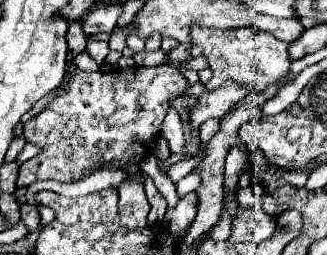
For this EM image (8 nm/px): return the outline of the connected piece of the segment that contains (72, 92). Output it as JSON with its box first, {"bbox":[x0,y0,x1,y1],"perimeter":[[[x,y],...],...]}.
{"bbox":[18,64,188,188],"perimeter":[[[72,64],[66,66],[66,74],[70,76],[66,82],[64,92],[58,92],[48,106],[34,118],[30,118],[24,124],[24,138],[26,142],[32,142],[34,146],[42,148],[42,152],[24,162],[20,166],[20,174],[18,174],[18,188],[20,186],[30,186],[32,182],[38,180],[58,180],[58,182],[76,182],[82,180],[84,176],[90,174],[90,170],[94,166],[100,168],[112,168],[110,162],[114,158],[126,160],[132,156],[148,156],[152,152],[152,144],[160,132],[160,124],[170,108],[170,98],[180,96],[186,88],[188,82],[186,78],[180,74],[180,70],[176,70],[170,64],[160,64],[160,66],[132,66],[132,68],[116,68],[112,72],[84,72]]]}

